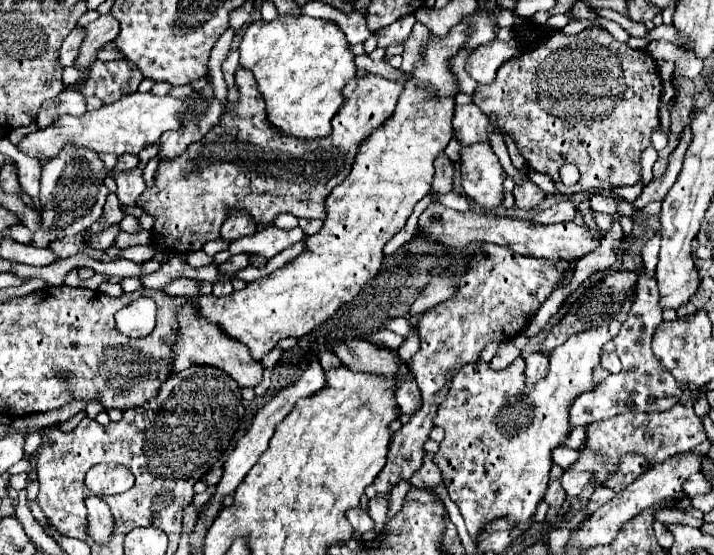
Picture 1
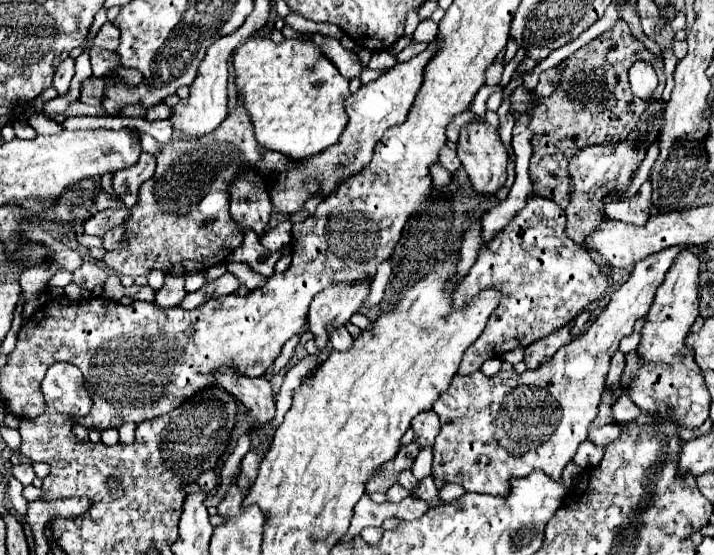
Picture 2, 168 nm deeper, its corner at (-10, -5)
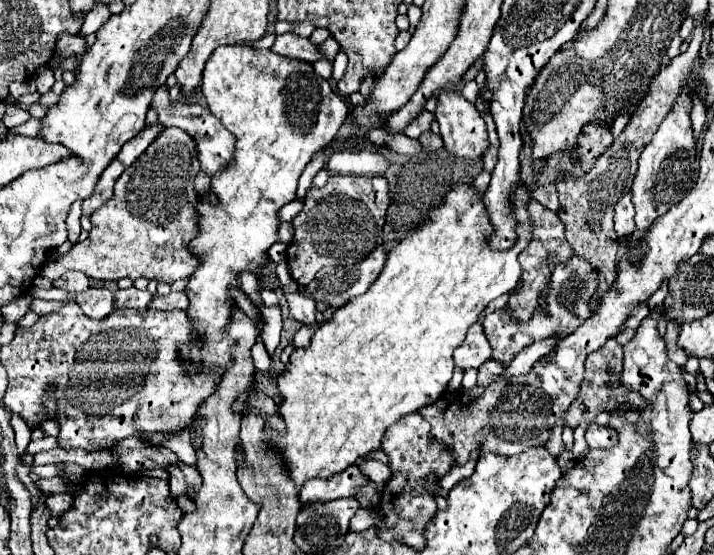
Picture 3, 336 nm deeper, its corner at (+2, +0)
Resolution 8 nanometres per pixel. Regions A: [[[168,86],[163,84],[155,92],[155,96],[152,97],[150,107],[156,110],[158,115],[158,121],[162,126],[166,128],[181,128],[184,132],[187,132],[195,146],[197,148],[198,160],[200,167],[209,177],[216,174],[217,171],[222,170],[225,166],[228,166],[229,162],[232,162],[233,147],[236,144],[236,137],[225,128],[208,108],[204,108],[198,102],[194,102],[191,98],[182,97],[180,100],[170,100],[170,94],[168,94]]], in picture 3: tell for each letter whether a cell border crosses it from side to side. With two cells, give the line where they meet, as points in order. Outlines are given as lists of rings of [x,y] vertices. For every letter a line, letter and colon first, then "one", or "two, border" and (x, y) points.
A: one

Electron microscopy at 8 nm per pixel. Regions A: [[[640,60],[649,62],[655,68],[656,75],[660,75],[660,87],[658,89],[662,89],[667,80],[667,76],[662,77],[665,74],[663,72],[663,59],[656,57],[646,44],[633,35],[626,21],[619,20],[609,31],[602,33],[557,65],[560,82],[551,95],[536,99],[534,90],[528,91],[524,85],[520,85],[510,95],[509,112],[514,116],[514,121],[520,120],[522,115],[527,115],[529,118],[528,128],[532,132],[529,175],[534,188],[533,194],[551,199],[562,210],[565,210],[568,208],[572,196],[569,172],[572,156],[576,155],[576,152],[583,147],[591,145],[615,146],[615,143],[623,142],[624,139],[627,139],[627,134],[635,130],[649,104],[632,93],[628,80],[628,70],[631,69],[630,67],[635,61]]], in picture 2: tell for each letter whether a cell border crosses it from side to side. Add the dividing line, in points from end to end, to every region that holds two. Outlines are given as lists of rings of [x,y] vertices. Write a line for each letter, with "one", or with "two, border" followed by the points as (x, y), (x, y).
A: one

